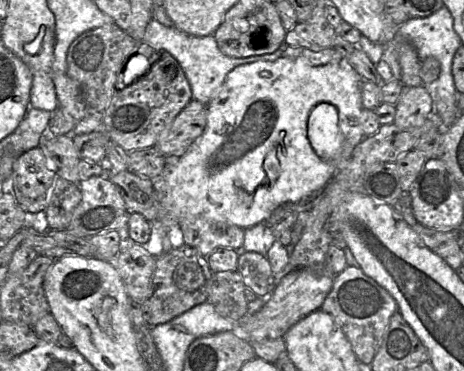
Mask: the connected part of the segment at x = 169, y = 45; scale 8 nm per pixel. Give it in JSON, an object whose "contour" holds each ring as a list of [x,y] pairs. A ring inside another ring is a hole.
{"contour":[[[152,18],[147,25],[143,40],[156,48],[162,48],[163,50],[168,51],[178,61],[190,84],[192,98],[204,105],[208,105],[214,98],[223,86],[227,74],[235,67],[257,61],[276,61],[283,57],[283,53],[288,47],[284,42],[271,54],[250,56],[246,58],[232,58],[220,51],[214,35],[202,37],[192,36],[182,32],[175,26],[167,27],[163,24],[161,25],[154,18]]]}

